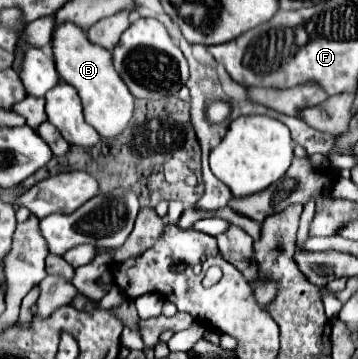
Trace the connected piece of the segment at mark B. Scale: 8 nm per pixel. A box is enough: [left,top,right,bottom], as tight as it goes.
[52,22,134,138]

